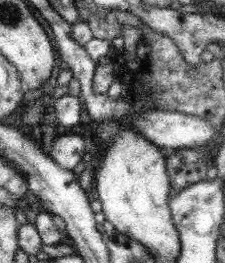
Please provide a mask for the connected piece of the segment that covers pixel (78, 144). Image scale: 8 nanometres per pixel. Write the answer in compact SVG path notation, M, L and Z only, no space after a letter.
M67 130L53 139L53 146L48 156L65 170L73 171L83 160L85 153L84 140Z

